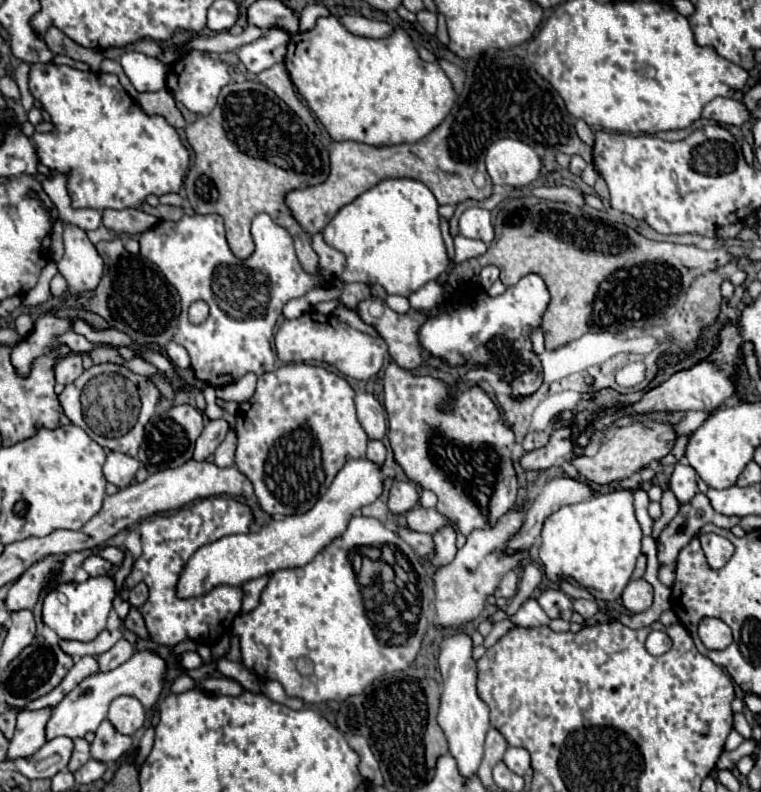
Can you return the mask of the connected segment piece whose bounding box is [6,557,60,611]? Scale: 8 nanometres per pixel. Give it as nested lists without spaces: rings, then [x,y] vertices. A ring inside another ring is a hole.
[[[46,557],[38,563],[34,563],[30,569],[22,573],[20,579],[16,579],[8,591],[6,597],[6,609],[8,611],[22,611],[22,609],[32,609],[34,603],[40,597],[42,587],[46,585],[50,573],[58,569],[58,561],[54,557]]]

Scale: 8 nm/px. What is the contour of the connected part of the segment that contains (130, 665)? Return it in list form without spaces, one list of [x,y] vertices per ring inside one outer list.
[[[142,651],[142,653],[134,653],[126,663],[122,663],[122,667],[116,667],[114,671],[96,673],[96,675],[86,677],[52,711],[52,715],[46,723],[46,741],[62,737],[62,735],[76,739],[76,737],[84,737],[88,731],[96,731],[98,725],[102,723],[102,719],[106,719],[108,705],[116,697],[122,697],[122,695],[132,695],[144,707],[148,707],[148,710],[154,709],[154,705],[160,697],[160,691],[164,687],[164,673],[166,673],[166,663],[156,653]]]

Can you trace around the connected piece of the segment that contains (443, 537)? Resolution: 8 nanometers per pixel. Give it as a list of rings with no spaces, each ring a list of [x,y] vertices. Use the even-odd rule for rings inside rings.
[[[452,523],[446,527],[438,529],[434,533],[434,543],[436,543],[436,557],[432,559],[434,565],[446,565],[454,561],[454,555],[458,553],[456,549],[456,529]]]

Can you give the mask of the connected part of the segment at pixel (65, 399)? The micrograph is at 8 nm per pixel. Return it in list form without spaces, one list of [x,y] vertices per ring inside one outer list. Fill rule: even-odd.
[[[112,363],[92,365],[74,383],[66,385],[66,389],[60,393],[60,405],[64,409],[64,415],[74,425],[82,427],[100,447],[136,457],[138,447],[144,439],[144,425],[154,415],[154,407],[160,401],[160,393],[150,381],[142,379],[140,383],[140,379],[130,377],[140,375],[134,375],[126,367],[118,367]],[[140,385],[142,385],[142,399],[140,399]]]

